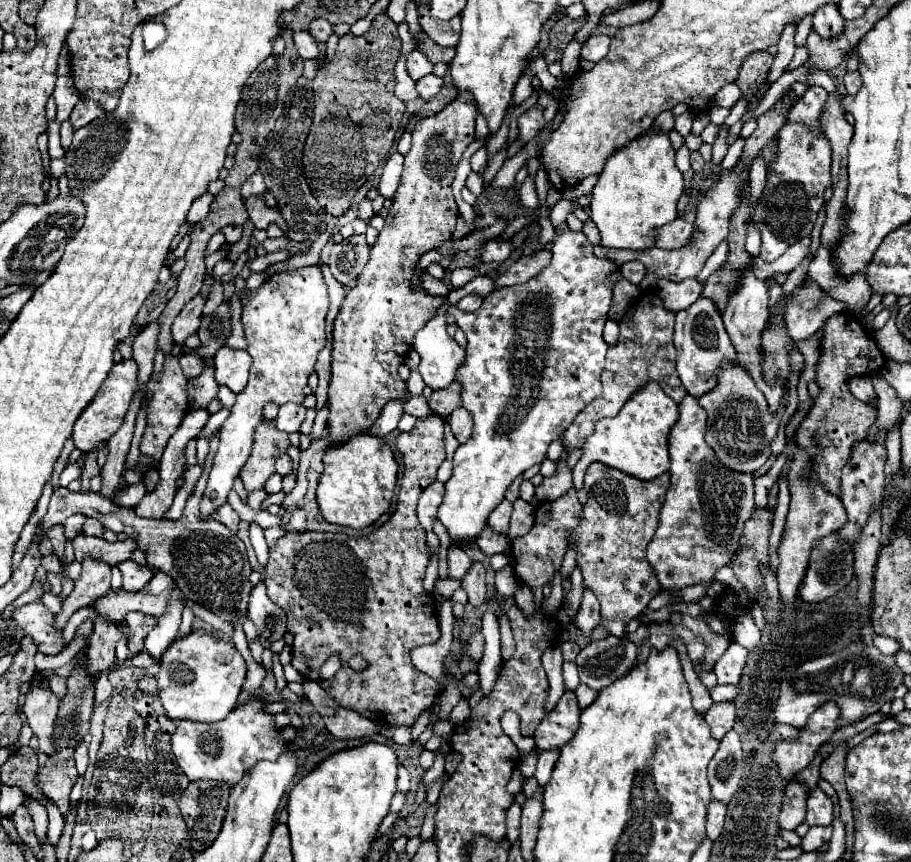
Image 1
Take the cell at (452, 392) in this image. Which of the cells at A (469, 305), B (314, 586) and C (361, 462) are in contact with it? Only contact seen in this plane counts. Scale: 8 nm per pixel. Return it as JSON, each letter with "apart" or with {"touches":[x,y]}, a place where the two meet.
{"A":"apart","B":{"touches":[439,415]},"C":"apart"}

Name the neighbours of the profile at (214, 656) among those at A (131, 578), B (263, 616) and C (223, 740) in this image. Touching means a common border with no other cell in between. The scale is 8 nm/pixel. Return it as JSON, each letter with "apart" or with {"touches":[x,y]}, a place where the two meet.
{"A":"apart","B":"apart","C":{"touches":[204,721]}}

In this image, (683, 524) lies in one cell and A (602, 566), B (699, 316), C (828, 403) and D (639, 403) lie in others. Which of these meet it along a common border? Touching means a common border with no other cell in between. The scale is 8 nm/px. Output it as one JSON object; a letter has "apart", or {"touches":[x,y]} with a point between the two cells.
{"A":{"touches":[654,534]},"B":{"touches":[693,394]},"C":"apart","D":{"touches":[668,435]}}

